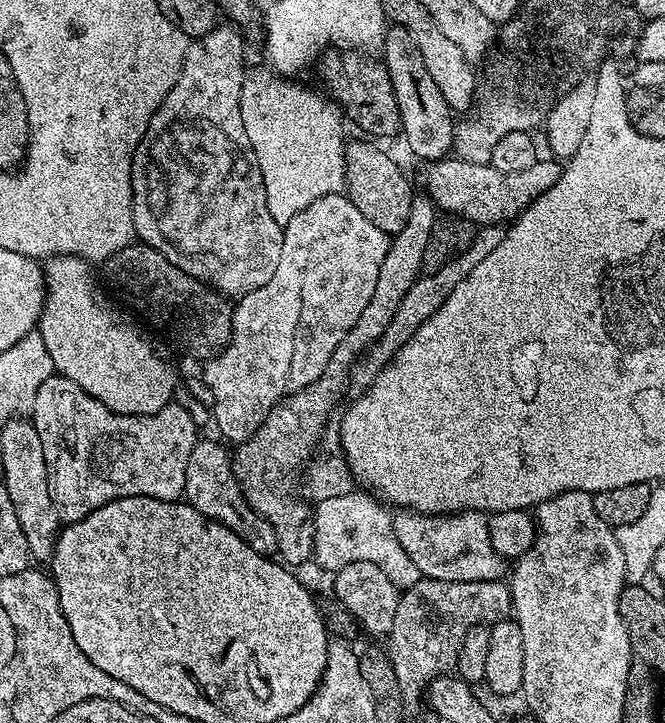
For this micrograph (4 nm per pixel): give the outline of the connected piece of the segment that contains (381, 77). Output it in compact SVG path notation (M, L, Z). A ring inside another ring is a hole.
M348 50L338 55L342 56L323 57L324 80L328 83L327 91L334 97L343 115L349 121L352 119L364 131L361 133L369 137L392 136L395 132L397 135L401 131L400 111L386 65L379 59L369 58L356 50Z

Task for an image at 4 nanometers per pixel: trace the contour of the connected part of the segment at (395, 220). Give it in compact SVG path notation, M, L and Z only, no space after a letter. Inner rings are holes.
M360 138L364 140L349 139L345 146L345 182L346 195L350 202L354 202L354 206L358 206L358 210L362 210L362 218L370 218L370 222L374 222L374 226L378 226L378 230L395 234L402 230L402 226L406 226L406 222L410 218L410 208L414 199L414 191L408 185L408 180L404 177L404 172L383 152L380 148L375 148L373 141L368 138Z

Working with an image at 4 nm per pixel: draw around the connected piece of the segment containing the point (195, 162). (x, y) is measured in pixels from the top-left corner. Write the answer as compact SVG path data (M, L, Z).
M217 26L206 35L193 39L189 43L178 82L174 82L174 86L170 90L170 94L166 94L162 106L158 106L158 110L150 118L150 126L146 130L142 142L138 142L138 150L134 150L132 155L132 227L135 235L143 243L161 252L170 263L178 266L186 274L198 278L209 288L215 288L223 296L239 298L248 292L258 290L258 286L266 286L266 282L270 282L270 278L274 278L274 270L278 270L278 258L282 258L284 230L282 225L270 214L263 176L260 173L258 162L255 160L250 139L246 136L246 129L242 124L239 92L242 90L246 75L246 67L244 68L245 37L235 27L227 27Z

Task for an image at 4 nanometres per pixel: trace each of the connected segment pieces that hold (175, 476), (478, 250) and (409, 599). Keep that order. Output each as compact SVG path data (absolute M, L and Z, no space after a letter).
M53 374L38 386L30 419L38 430L38 438L42 438L48 489L52 491L52 501L56 503L61 521L81 520L106 502L127 496L149 496L159 500L180 500L183 497L186 462L190 462L190 450L194 450L198 433L191 414L179 402L167 404L149 416L127 416L102 406L102 402L86 394L86 390L70 382L70 378Z
M481 227L476 233L475 242L467 252L463 252L454 262L442 266L442 270L421 275L415 280L410 286L410 290L406 290L402 302L398 302L398 310L394 310L394 318L390 318L389 324L396 324L396 328L392 328L392 336L388 336L388 340L379 340L384 345L384 352L380 352L380 356L395 356L396 351L410 339L412 333L440 309L442 302L446 302L446 298L454 290L454 286L458 286L458 282L462 282L462 278L466 278L466 274L470 274L470 270L474 270L474 266L478 266L478 262L482 262L486 258L486 254L491 254L497 248L498 242L502 242L504 235L506 232L503 227Z
M421 578L412 588L401 591L394 626L386 637L386 651L405 701L421 699L433 680L455 669L460 647L471 628L491 626L511 612L509 585L498 580L442 582Z

